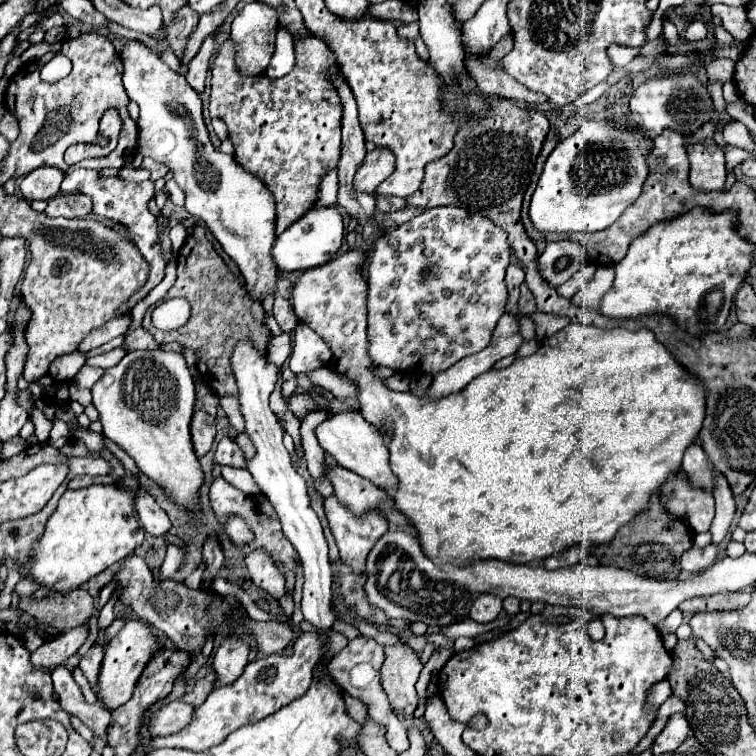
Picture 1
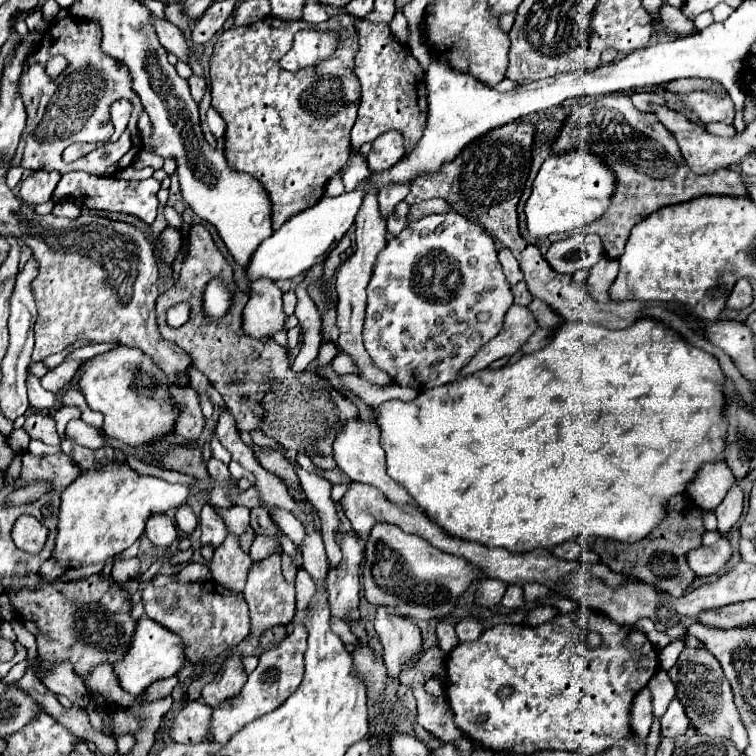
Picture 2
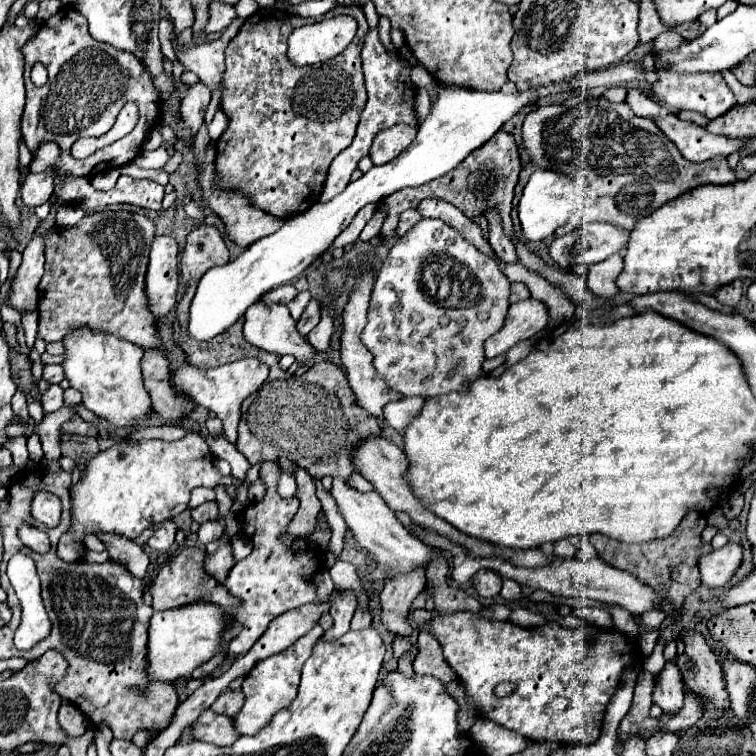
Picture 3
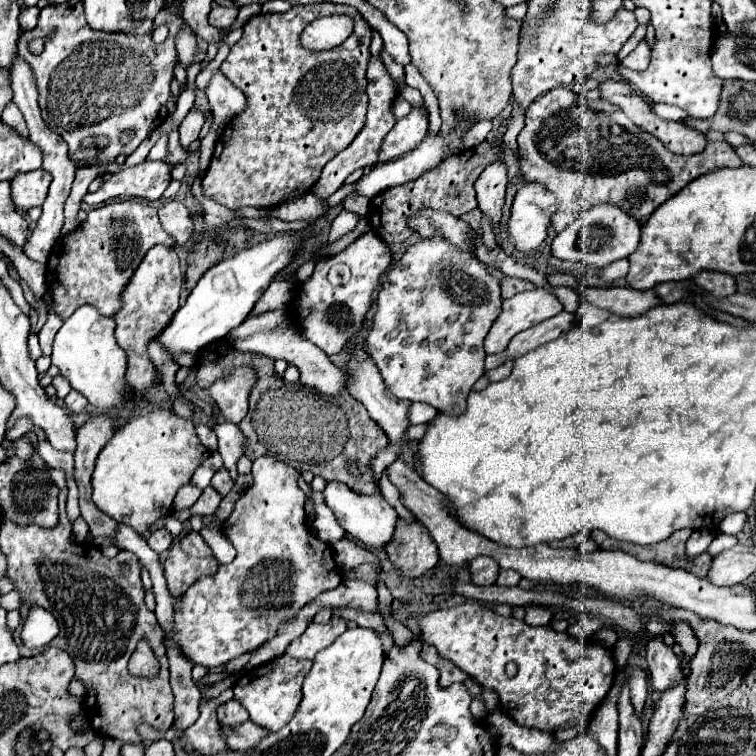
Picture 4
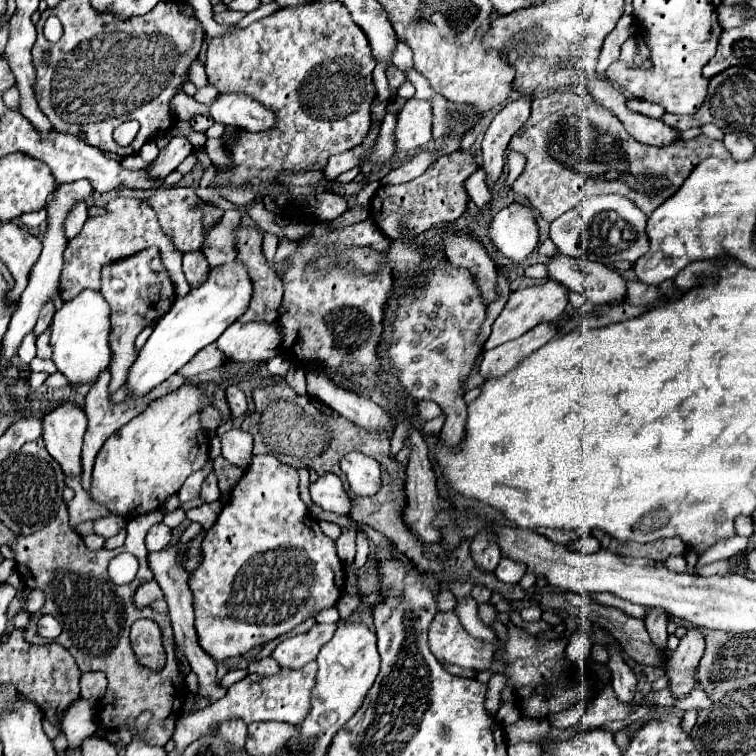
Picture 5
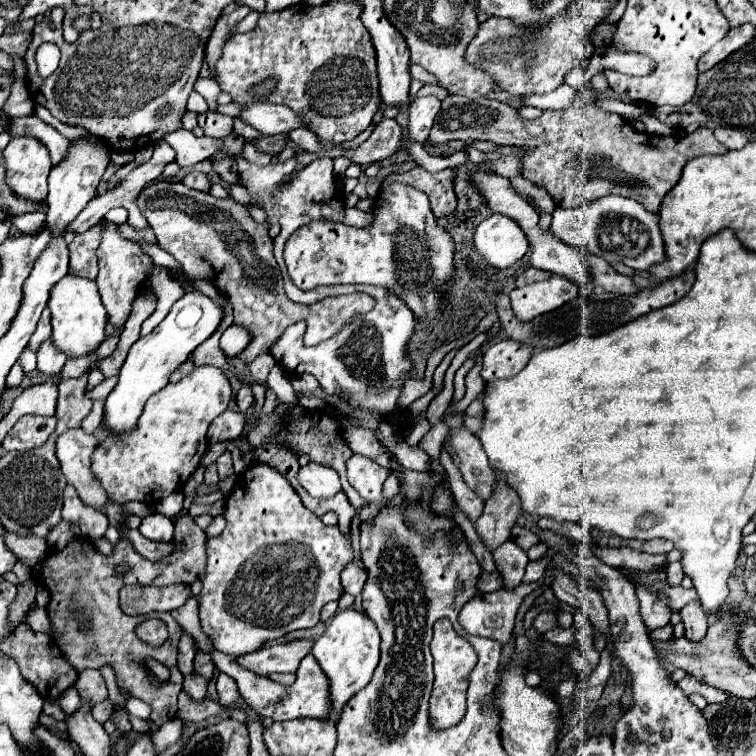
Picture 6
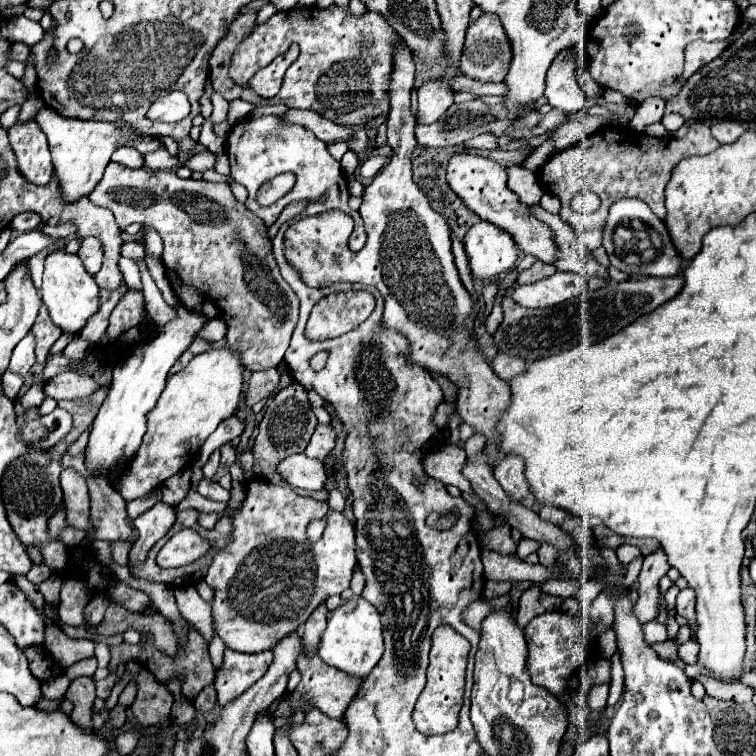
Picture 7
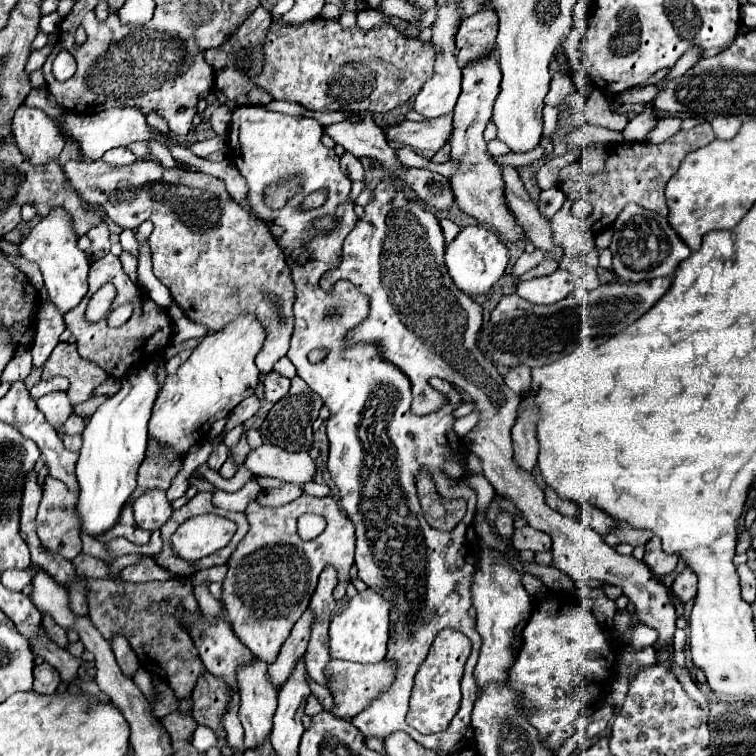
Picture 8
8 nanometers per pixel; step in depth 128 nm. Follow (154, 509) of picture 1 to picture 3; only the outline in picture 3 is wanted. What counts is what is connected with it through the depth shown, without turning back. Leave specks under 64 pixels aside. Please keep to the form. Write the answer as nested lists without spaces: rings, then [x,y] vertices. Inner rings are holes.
[[[168,520],[168,522],[164,522],[150,538],[148,538],[148,546],[152,548],[152,550],[156,550],[156,552],[166,552],[170,546],[172,546],[172,542],[174,542],[174,538],[176,538],[176,524],[172,522],[172,520]]]

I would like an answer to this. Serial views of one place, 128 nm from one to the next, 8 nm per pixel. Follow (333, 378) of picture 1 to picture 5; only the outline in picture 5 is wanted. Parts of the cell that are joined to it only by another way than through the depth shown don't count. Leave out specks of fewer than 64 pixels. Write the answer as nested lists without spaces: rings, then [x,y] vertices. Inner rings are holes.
[[[418,402],[420,420],[432,420],[432,418],[436,418],[440,414],[442,414],[442,410],[434,402]]]

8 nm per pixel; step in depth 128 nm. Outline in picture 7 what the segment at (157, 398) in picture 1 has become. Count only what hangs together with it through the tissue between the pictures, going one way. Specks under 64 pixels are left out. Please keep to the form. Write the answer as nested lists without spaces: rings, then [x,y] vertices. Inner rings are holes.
[[[58,250],[46,258],[44,282],[42,282],[42,304],[48,308],[52,322],[66,334],[80,334],[88,318],[98,312],[98,292],[94,278],[82,268],[82,260],[76,254]]]

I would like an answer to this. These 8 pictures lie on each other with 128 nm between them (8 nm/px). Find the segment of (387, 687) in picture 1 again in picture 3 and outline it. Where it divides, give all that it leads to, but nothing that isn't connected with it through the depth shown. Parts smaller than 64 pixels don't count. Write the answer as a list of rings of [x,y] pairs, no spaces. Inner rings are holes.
[[[418,568],[418,572],[410,572],[406,576],[396,576],[390,580],[382,592],[380,592],[380,612],[382,612],[382,624],[384,628],[394,636],[410,636],[414,632],[408,614],[412,608],[414,598],[424,588],[424,570]]]

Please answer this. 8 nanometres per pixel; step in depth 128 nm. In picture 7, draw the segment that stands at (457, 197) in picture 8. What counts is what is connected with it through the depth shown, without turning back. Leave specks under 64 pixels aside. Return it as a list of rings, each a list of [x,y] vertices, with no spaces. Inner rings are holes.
[[[460,152],[448,164],[448,184],[472,212],[476,212],[482,220],[488,220],[508,230],[524,254],[532,254],[534,258],[546,264],[554,264],[558,258],[556,256],[558,246],[554,242],[554,232],[550,230],[550,226],[540,222],[526,204],[520,202],[520,196],[512,192],[506,186],[506,182],[508,182],[508,172],[500,168],[494,160],[484,158],[484,156]]]

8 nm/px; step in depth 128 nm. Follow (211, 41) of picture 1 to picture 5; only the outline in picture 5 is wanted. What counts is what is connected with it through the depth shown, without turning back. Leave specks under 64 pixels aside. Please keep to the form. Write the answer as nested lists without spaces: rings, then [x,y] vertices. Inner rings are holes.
[[[174,136],[170,140],[170,144],[160,150],[160,156],[152,162],[152,166],[148,168],[148,172],[158,172],[158,176],[168,176],[170,172],[174,172],[178,168],[178,164],[192,154],[192,144],[188,142],[188,138],[184,136]]]

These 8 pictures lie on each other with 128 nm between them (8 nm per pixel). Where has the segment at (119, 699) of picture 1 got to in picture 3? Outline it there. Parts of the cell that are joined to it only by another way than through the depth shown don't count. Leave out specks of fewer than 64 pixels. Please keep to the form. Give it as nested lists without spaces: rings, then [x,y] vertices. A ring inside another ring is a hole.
[[[190,604],[174,612],[154,612],[146,644],[146,678],[150,682],[164,682],[190,676],[196,666],[204,664],[214,652],[218,652],[222,628],[226,628],[226,616],[222,616],[222,608],[214,608],[214,604]]]

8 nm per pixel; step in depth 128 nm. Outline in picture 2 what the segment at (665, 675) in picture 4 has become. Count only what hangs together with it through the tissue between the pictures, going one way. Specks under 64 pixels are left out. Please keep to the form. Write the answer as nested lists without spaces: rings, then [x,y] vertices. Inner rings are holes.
[[[672,700],[666,714],[662,716],[660,724],[662,724],[662,736],[664,738],[678,738],[678,736],[686,734],[690,720],[686,718],[682,704],[678,704],[678,700]]]

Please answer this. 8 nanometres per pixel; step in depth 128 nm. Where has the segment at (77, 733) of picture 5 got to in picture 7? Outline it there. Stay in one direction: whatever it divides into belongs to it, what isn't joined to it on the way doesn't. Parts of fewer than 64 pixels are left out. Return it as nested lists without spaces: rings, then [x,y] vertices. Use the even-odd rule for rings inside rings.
[[[68,674],[58,676],[58,680],[50,680],[50,684],[42,684],[42,696],[48,700],[62,700],[70,682],[72,680],[68,678]]]

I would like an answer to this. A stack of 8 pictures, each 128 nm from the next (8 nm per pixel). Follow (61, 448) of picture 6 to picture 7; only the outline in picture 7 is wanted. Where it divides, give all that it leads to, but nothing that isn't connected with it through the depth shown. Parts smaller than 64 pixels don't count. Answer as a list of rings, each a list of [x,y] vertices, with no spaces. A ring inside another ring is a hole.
[[[68,452],[62,456],[62,468],[72,468],[76,470],[80,476],[84,476],[86,484],[88,484],[88,492],[90,492],[90,520],[94,524],[94,536],[96,540],[136,540],[136,528],[132,524],[132,520],[126,514],[126,502],[122,500],[122,496],[118,496],[118,492],[110,486],[110,482],[102,476],[96,476],[84,462],[84,452],[80,452],[78,456],[70,456]]]

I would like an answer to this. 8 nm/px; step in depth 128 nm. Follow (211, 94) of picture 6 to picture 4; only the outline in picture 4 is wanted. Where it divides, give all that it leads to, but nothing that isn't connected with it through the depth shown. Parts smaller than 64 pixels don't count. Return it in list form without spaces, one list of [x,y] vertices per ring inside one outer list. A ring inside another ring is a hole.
[[[184,26],[184,28],[176,34],[174,44],[176,44],[178,60],[182,62],[184,68],[188,68],[188,66],[192,64],[192,60],[194,60],[194,54],[196,54],[196,36],[194,36],[194,32],[192,32],[188,26]]]

